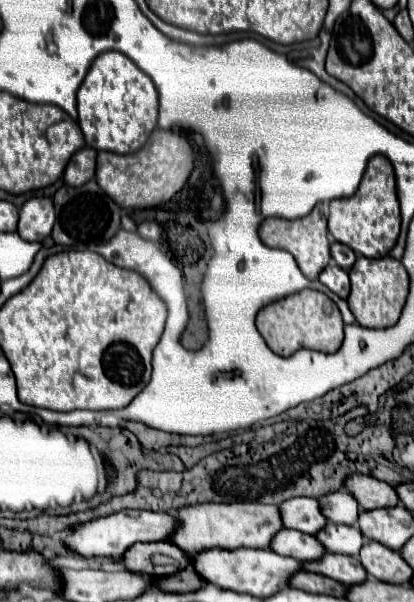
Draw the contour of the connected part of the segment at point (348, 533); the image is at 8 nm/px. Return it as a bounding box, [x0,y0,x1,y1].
[317,524,367,558]

